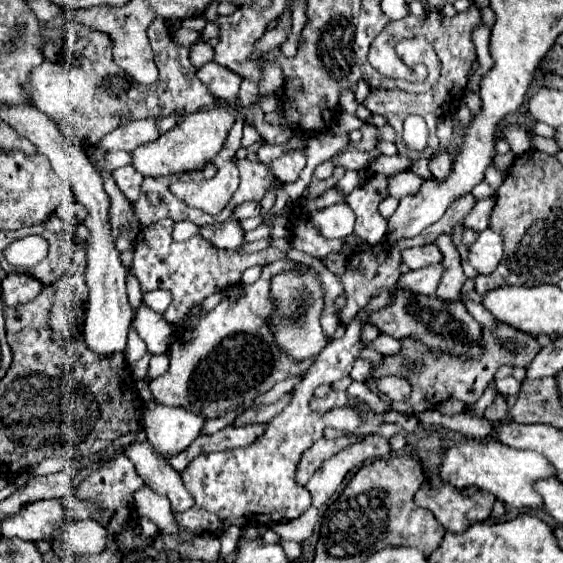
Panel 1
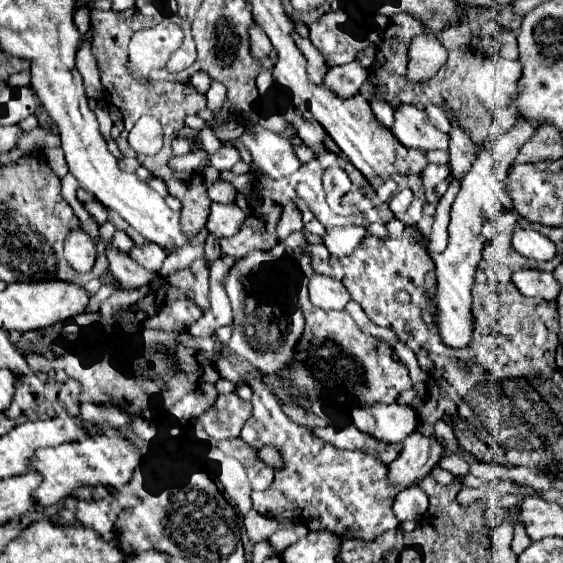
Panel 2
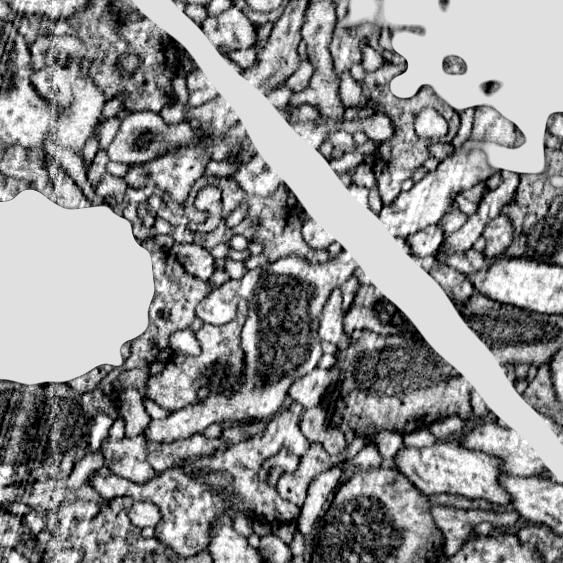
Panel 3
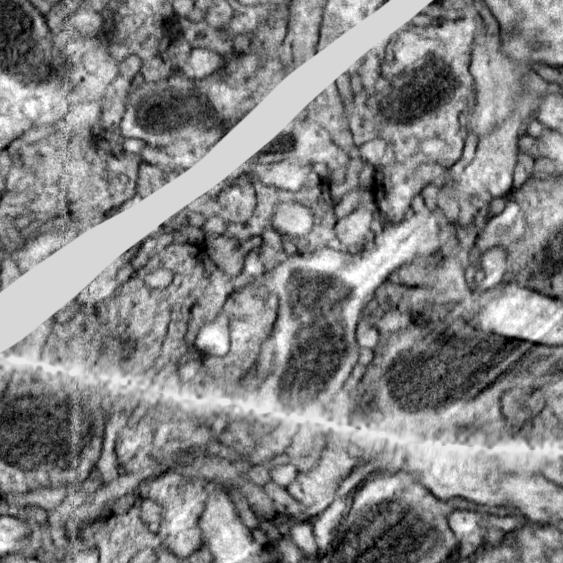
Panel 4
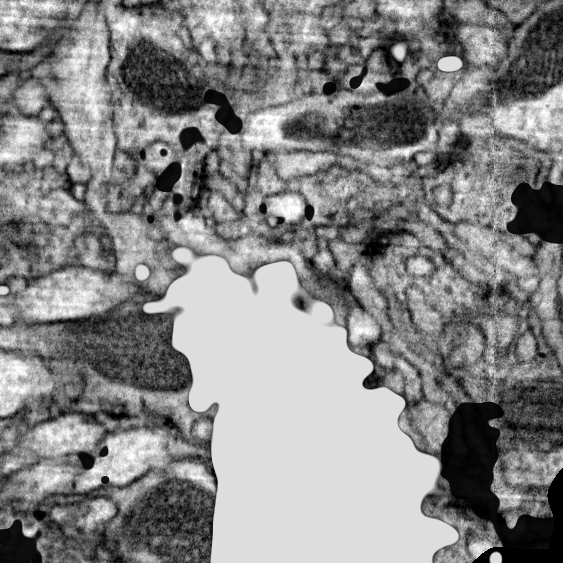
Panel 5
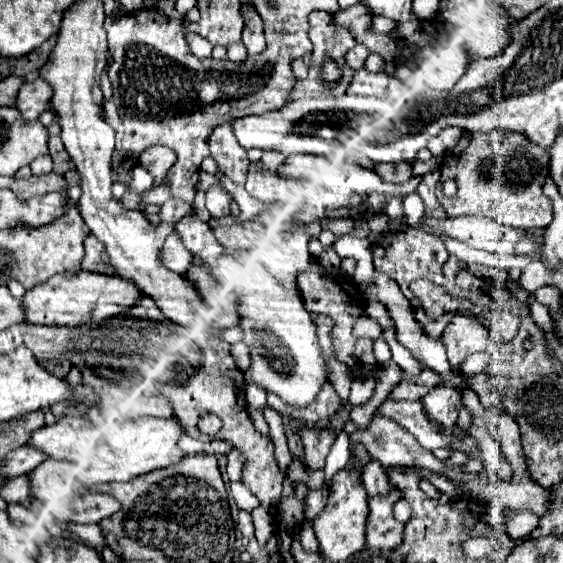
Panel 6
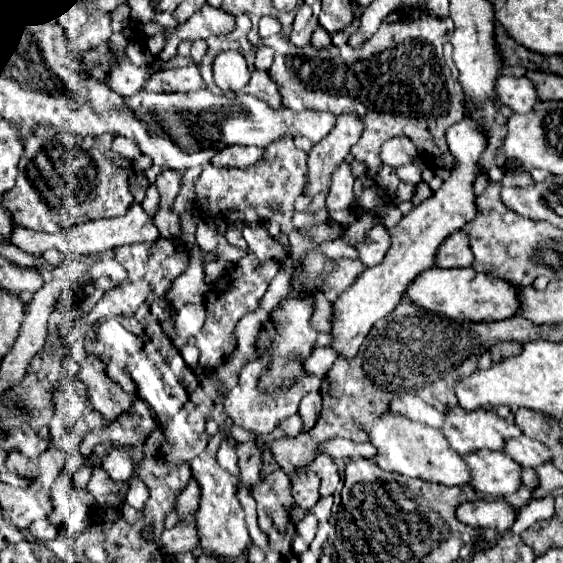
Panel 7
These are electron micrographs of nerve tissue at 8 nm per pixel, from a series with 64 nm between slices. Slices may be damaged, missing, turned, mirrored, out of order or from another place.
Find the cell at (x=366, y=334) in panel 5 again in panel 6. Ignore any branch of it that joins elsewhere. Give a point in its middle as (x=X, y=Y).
(x=365, y=328)

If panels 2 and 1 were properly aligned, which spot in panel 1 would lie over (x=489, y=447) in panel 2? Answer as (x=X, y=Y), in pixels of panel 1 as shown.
(x=73, y=447)

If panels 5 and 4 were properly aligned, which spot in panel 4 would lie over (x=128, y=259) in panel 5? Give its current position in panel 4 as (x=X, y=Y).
(x=453, y=275)

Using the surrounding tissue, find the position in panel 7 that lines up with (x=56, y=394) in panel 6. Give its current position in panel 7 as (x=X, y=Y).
(x=502, y=389)

